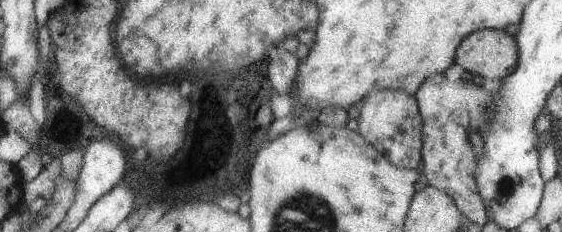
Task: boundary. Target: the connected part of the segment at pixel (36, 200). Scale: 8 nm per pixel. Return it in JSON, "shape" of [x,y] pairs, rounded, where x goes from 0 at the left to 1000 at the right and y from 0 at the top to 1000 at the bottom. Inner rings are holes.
{"shape":[[[109,685],[85,707],[55,784],[44,789],[43,858],[55,922],[64,922],[87,871],[101,802],[101,767],[110,759]]]}

